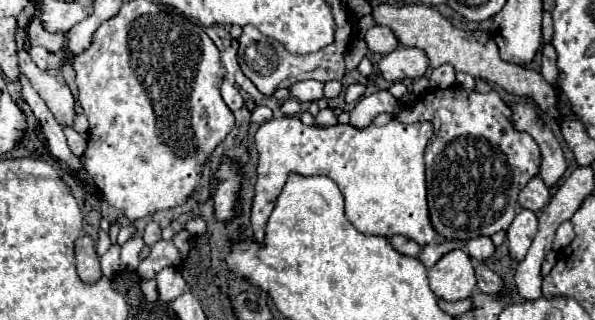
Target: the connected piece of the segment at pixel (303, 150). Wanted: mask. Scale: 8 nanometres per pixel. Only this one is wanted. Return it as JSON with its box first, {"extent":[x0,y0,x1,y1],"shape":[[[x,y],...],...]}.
{"extent":[252,117,438,247],"shape":[[[298,117],[262,123],[254,137],[258,147],[258,183],[252,203],[254,239],[264,237],[264,223],[288,173],[298,173],[334,179],[344,193],[346,217],[360,233],[380,237],[404,235],[422,247],[432,243],[438,233],[432,227],[426,205],[424,167],[424,149],[432,135],[432,123],[404,125],[398,119],[384,127],[370,125],[366,129],[354,129],[352,125],[308,127]]]}

